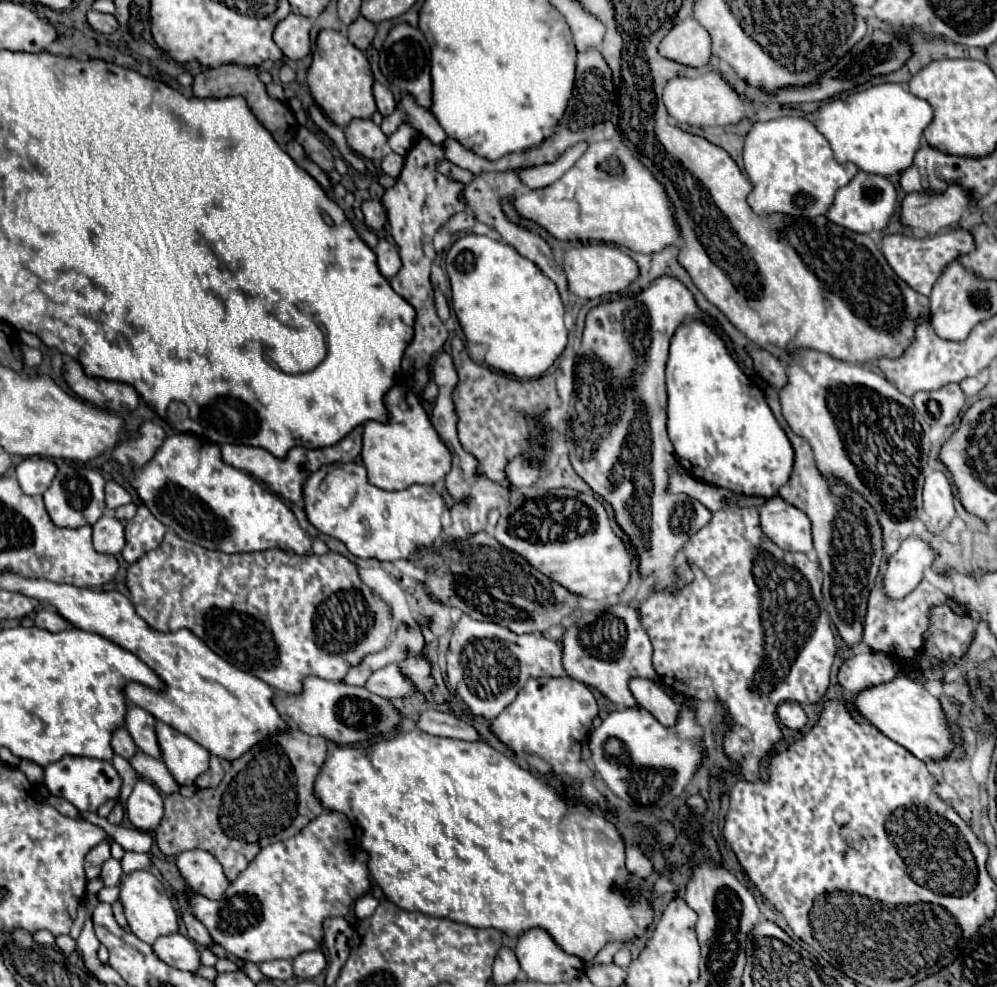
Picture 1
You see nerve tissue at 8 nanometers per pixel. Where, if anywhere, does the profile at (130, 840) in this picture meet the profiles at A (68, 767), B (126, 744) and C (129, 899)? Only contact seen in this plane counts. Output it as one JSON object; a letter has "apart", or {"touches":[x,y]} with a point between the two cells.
{"A":{"touches":[89,811]},"B":"apart","C":"apart"}

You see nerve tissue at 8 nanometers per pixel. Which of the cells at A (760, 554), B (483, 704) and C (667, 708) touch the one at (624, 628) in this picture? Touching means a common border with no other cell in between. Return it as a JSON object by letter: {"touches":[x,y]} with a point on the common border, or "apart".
{"A":{"touches":[650,643]},"B":{"touches":[561,659]},"C":{"touches":[631,691]}}

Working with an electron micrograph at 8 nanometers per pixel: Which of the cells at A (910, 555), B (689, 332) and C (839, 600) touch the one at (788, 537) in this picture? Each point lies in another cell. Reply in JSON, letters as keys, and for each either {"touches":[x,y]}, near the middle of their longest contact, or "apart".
{"A":"apart","B":{"touches":[770,496]},"C":{"touches":[805,514]}}

